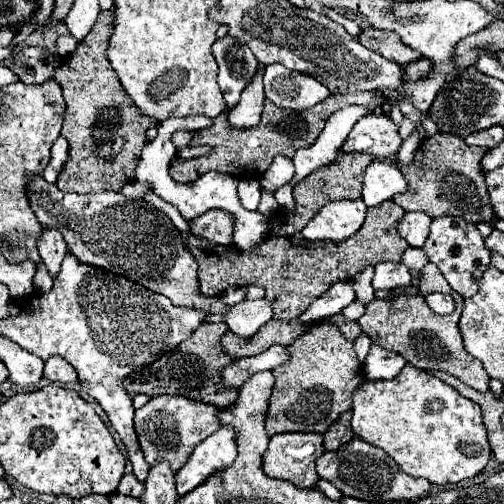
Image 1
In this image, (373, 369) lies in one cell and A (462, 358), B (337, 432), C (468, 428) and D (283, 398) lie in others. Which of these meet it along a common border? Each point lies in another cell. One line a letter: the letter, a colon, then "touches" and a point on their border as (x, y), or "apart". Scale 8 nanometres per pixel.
A: touches (391, 350)
B: apart
C: touches (390, 378)
D: touches (362, 371)

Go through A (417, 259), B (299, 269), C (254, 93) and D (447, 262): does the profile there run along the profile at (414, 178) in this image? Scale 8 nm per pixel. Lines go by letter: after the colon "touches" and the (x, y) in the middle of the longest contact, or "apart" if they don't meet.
A: apart
B: touches (399, 205)
C: apart
D: touches (455, 216)

